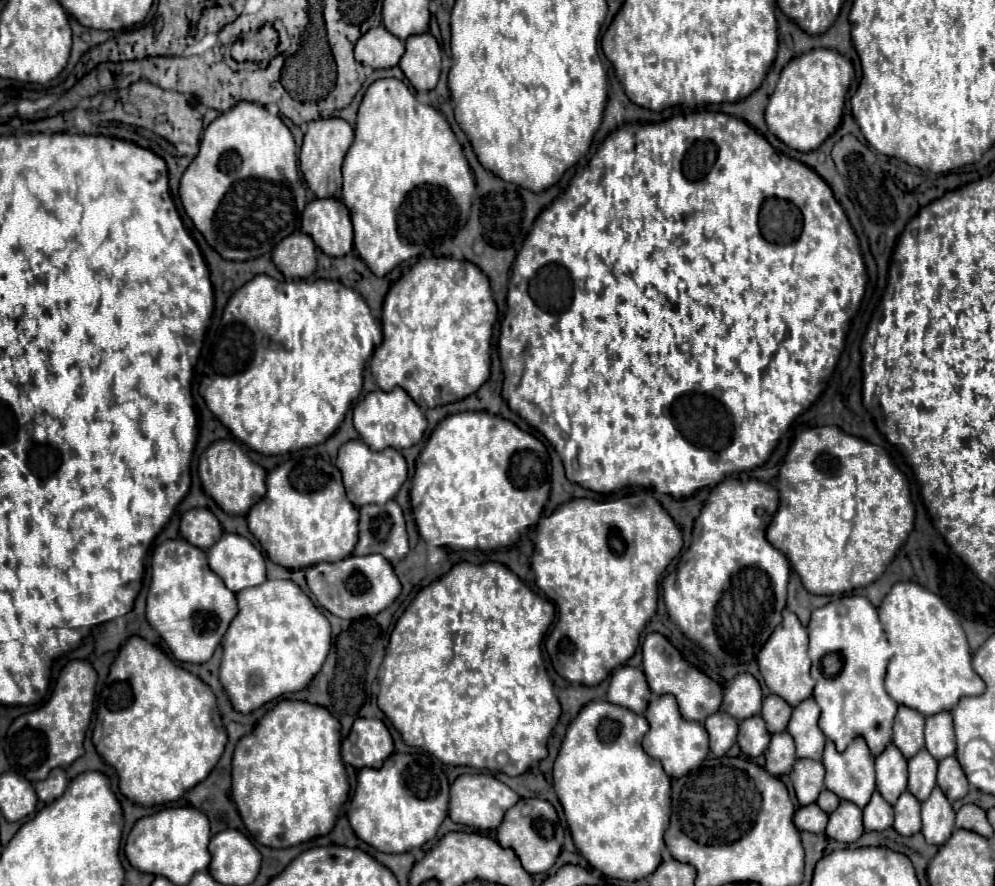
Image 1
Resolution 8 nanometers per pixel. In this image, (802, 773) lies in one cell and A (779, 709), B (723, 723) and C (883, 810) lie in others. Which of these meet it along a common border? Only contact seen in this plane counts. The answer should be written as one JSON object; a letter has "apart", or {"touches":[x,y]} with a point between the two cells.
{"A":"apart","B":"apart","C":"apart"}

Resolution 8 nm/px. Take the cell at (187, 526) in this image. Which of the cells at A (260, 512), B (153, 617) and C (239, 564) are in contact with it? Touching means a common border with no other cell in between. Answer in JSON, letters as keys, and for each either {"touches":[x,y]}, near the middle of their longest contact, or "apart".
{"A":"apart","B":{"touches":[192,543]},"C":{"touches":[215,543]}}

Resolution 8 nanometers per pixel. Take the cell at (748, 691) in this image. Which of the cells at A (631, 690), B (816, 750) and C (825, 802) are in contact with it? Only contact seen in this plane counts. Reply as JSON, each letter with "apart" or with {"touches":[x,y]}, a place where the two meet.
{"A":"apart","B":"apart","C":"apart"}

